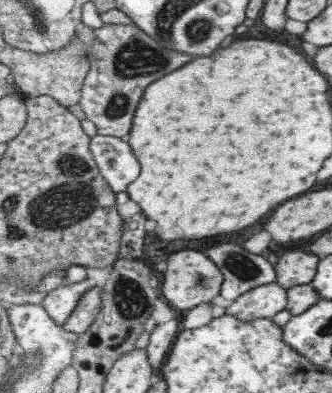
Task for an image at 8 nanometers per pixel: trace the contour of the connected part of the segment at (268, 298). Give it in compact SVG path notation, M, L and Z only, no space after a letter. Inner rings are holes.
M275 281L264 286L250 288L237 296L234 301L227 303L224 313L234 316L236 320L248 322L254 318L271 318L276 312L285 309L286 290Z

